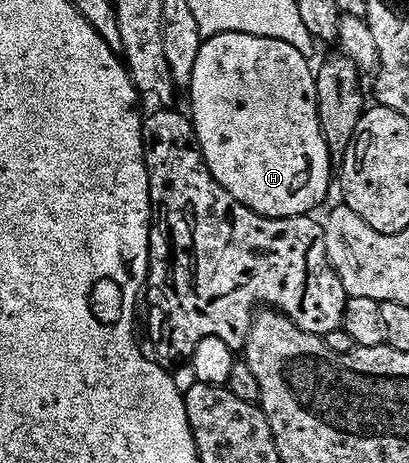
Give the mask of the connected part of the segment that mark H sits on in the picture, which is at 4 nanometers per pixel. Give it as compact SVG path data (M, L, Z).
M223 32L201 39L198 58L194 60L194 74L186 89L188 100L192 103L190 119L196 126L196 141L200 147L202 158L210 170L210 174L238 202L242 202L250 210L263 216L303 216L311 213L315 204L324 200L328 192L328 179L333 179L334 165L328 158L326 142L322 138L322 130L318 122L318 106L316 105L316 78L313 65L290 42L282 42L278 38L262 38L258 34L242 34L241 32Z

